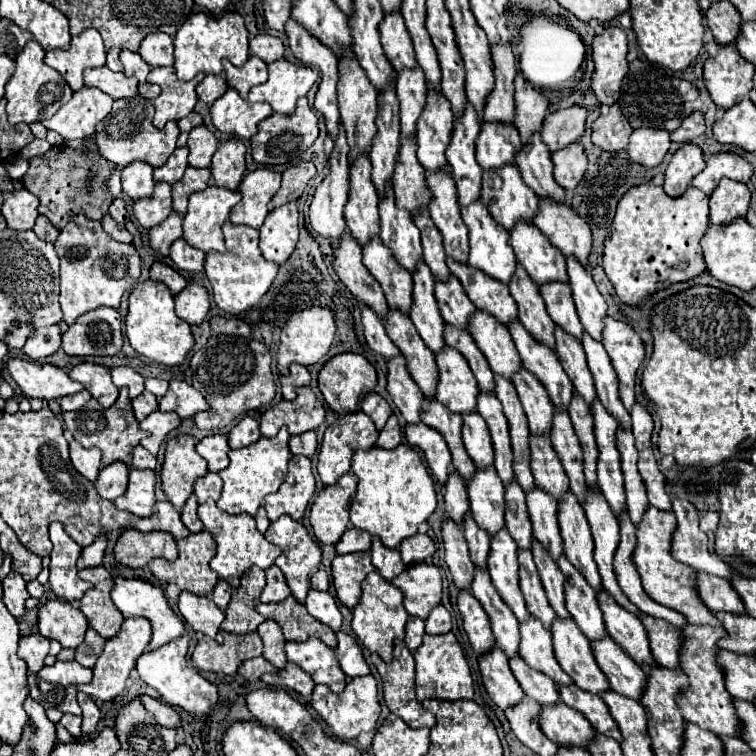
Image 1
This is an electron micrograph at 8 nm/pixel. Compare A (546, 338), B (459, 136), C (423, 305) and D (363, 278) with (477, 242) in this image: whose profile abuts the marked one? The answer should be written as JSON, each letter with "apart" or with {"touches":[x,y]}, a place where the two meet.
{"A":{"touches":[513,274]},"B":{"touches":[470,203]},"C":"apart","D":"apart"}

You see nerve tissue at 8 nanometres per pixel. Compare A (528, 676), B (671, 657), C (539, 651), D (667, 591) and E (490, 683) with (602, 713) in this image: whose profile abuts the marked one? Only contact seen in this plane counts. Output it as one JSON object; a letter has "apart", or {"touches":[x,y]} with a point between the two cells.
{"A":{"touches":[559,693]},"B":"apart","C":{"touches":[566,685]},"D":"apart","E":"apart"}

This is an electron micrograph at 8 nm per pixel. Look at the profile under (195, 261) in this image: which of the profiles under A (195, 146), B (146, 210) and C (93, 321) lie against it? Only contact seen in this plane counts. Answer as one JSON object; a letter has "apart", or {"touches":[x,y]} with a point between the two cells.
{"A":"apart","B":"apart","C":"apart"}

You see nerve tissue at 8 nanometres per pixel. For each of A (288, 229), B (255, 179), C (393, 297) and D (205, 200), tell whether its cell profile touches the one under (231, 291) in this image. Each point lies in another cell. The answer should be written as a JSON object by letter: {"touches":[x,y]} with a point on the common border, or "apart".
{"A":{"touches":[261,252]},"B":{"touches":[243,224]},"C":"apart","D":{"touches":[223,239]}}

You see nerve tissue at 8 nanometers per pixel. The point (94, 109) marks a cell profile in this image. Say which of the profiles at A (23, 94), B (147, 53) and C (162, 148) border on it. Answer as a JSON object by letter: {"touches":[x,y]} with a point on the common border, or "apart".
{"A":{"touches":[59,108]},"B":"apart","C":{"touches":[102,119]}}

